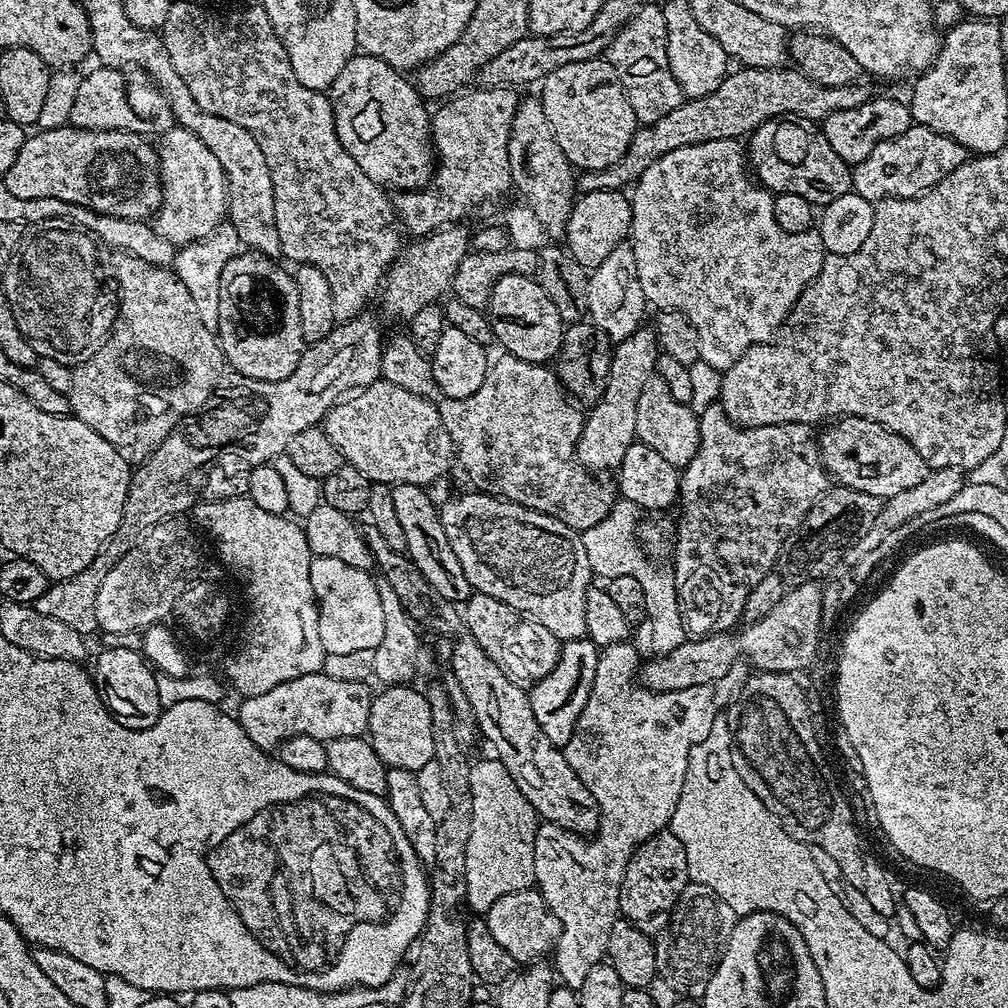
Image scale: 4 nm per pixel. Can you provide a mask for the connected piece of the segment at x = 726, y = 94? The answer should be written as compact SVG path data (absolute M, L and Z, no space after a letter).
M795 66L741 67L739 70L729 71L722 86L718 86L718 90L702 98L685 99L684 103L678 106L678 110L670 110L670 114L666 114L666 118L658 118L656 124L637 127L623 158L609 168L597 172L584 172L579 177L578 188L581 193L624 190L635 185L640 175L651 164L658 162L662 154L670 154L670 150L711 140L744 138L755 132L758 126L762 126L762 122L777 118L804 116L807 120L823 122L830 114L838 110L862 106L862 102L868 99L870 99L870 92L864 82L846 86L824 86L811 80Z

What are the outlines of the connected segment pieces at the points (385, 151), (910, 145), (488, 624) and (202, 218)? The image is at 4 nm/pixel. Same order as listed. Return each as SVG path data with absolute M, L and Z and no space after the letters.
M357 54L348 59L346 66L342 66L342 71L338 73L338 78L334 78L330 89L338 142L342 142L346 154L350 154L354 162L358 162L358 170L362 170L366 178L388 190L426 188L434 175L430 112L429 109L424 109L426 101L417 92L415 83L404 76L407 75L401 69L390 66L382 58Z
M913 126L906 130L906 134L898 134L898 138L878 142L878 146L870 150L870 155L852 168L852 191L873 202L891 196L921 196L942 182L950 170L958 170L958 166L962 166L962 162L969 159L969 156L968 149L963 148L954 138L929 128Z
M473 591L462 605L463 627L478 642L478 646L490 656L498 669L505 672L511 682L530 688L554 668L560 657L561 641L546 626L526 618L525 613L506 606L490 594Z
M173 126L159 137L160 182L162 195L160 208L154 217L154 227L162 238L183 246L197 238L215 233L228 211L228 179L214 154L190 130Z

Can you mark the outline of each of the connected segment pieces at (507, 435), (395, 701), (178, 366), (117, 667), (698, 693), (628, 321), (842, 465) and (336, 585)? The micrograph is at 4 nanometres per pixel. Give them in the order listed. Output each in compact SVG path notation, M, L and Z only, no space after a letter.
M407 334L396 336L393 340L391 337L385 343L380 374L395 386L402 386L435 404L445 430L452 439L458 464L464 467L473 489L487 492L489 496L513 500L516 504L525 504L530 510L558 518L566 522L566 526L583 534L590 526L598 526L598 522L610 514L614 505L614 492L612 496L611 490L600 481L603 479L597 478L576 459L585 413L548 364L531 364L509 354L501 355L489 363L482 386L478 386L478 390L466 398L440 395L440 387L434 382L431 359L416 349L412 337Z
M388 686L380 691L384 692L377 691L372 697L366 736L388 768L415 773L436 755L427 695L423 691L415 692L412 686Z
M118 251L112 252L112 265L120 291L116 321L102 350L72 368L72 385L66 395L71 415L86 422L94 434L102 434L130 466L135 466L154 454L181 422L213 399L216 383L226 372L226 361L215 331L202 323L190 290L182 286L172 268L150 266L134 254Z
M104 648L96 656L96 665L91 665L90 675L96 682L100 697L107 704L112 717L127 728L155 728L162 720L162 705L158 694L157 673L151 664L144 659L143 651L132 648Z
M630 643L610 644L602 648L594 670L590 698L586 698L586 706L582 706L582 714L578 714L570 742L562 746L566 762L570 762L570 770L582 778L600 807L598 831L591 838L585 838L559 828L557 824L544 822L539 825L541 828L536 836L531 837L538 890L560 923L560 937L554 949L554 972L564 986L575 990L582 986L586 974L590 974L590 970L594 970L594 966L608 955L610 930L620 916L620 883L624 881L626 866L632 861L634 850L646 842L646 838L665 831L672 823L672 815L682 794L692 745L701 744L712 733L719 721L716 719L720 711L724 707L725 711L735 701L750 675L749 669L738 663L713 684L690 686L686 690L673 692L652 692L638 682L642 659Z
M631 243L619 244L606 262L591 269L588 280L588 312L591 323L597 324L614 342L630 338L642 326L646 301L642 294L642 282L638 282L638 262L634 258Z
M841 416L833 419L825 428L828 429L818 436L824 467L828 469L831 479L843 487L887 498L902 490L910 490L910 486L918 486L918 482L929 474L930 469L922 454L918 454L918 450L914 450L906 438L870 418Z
M315 556L310 566L311 590L315 594L318 618L318 636L325 654L347 654L355 650L376 649L382 642L385 614L378 595L379 583L374 582L367 569L347 566L338 558Z

